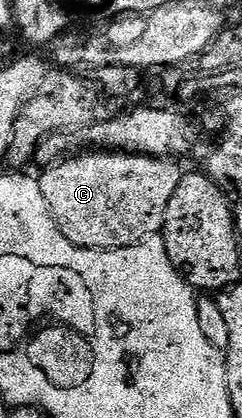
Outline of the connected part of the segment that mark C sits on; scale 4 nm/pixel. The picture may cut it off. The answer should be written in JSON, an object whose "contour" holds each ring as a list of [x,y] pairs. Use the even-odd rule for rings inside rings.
{"contour":[[[85,150],[82,156],[70,155],[68,158],[62,158],[55,164],[48,165],[44,169],[45,173],[40,173],[41,189],[43,190],[43,198],[47,198],[47,206],[51,210],[51,214],[55,218],[55,222],[59,226],[59,230],[63,234],[63,238],[67,238],[77,248],[126,248],[127,246],[135,246],[139,242],[143,242],[147,238],[158,235],[164,229],[165,219],[167,218],[167,206],[171,203],[171,198],[175,194],[175,189],[179,187],[183,175],[183,168],[180,168],[178,161],[173,158],[162,158],[159,156],[139,156],[135,152],[115,152],[112,150]]]}

